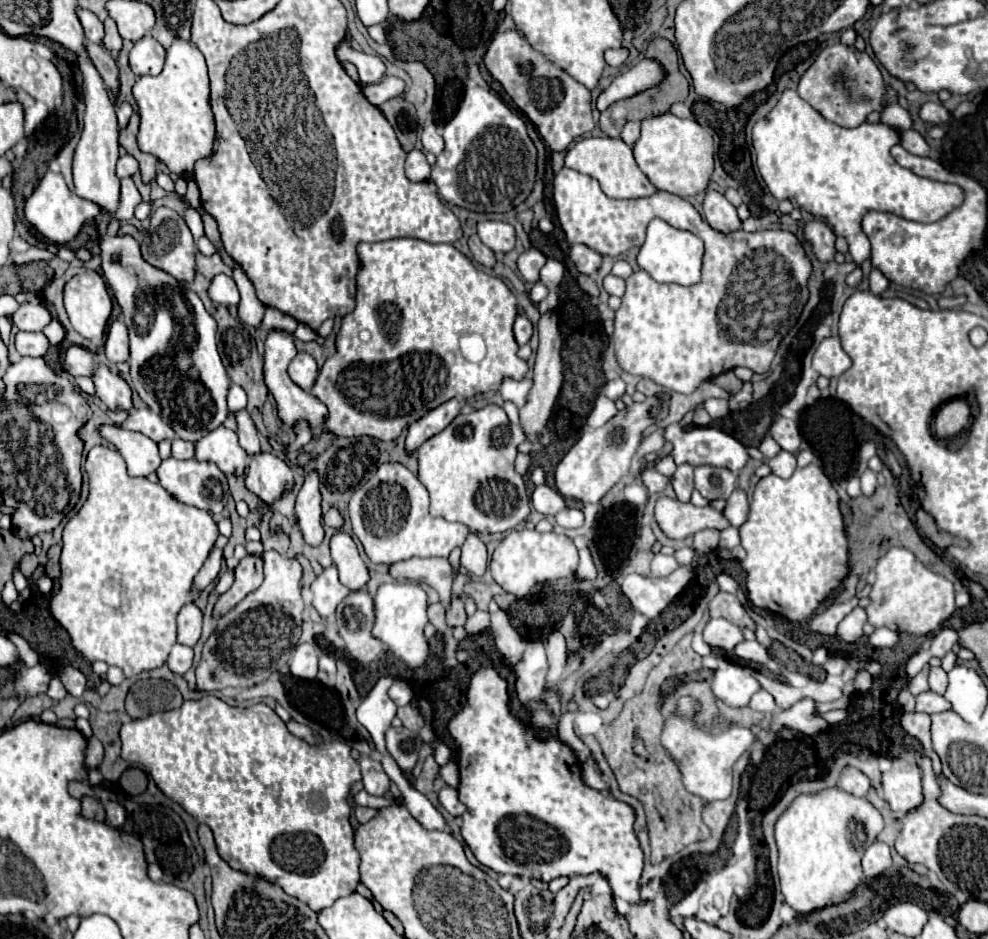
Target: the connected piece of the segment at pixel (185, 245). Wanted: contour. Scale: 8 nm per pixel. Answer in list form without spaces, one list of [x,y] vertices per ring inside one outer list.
[[[157,208],[151,214],[149,238],[151,238],[151,242],[149,242],[149,254],[143,254],[143,258],[151,266],[155,266],[155,268],[159,268],[159,270],[175,276],[181,284],[193,282],[193,278],[195,278],[195,262],[197,262],[195,254],[197,254],[197,250],[195,250],[195,242],[193,242],[193,236],[191,236],[185,220],[175,210],[171,210],[171,208]]]

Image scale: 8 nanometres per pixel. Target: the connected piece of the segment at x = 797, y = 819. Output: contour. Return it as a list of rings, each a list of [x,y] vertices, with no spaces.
[[[839,788],[795,798],[775,824],[779,848],[777,868],[785,902],[799,916],[847,902],[863,880],[863,852],[881,830],[881,814],[865,798],[855,798]]]

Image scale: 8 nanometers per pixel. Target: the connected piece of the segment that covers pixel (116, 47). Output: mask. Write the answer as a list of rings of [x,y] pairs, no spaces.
[[[105,18],[105,38],[103,38],[103,46],[109,52],[119,52],[121,50],[121,36],[117,32],[117,24],[111,18]]]

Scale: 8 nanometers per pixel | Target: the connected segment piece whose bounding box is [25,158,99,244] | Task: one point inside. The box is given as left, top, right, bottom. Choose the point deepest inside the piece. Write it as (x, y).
(54, 210)

